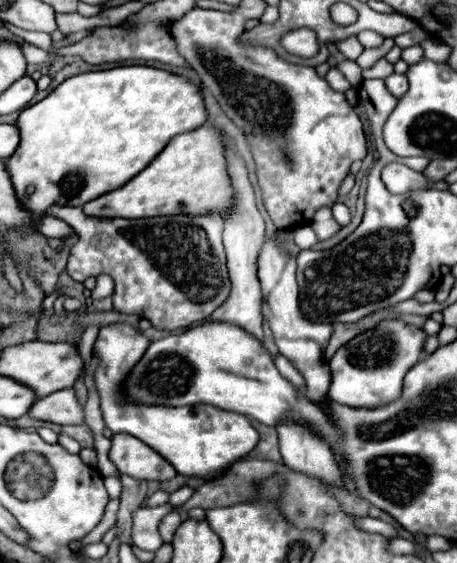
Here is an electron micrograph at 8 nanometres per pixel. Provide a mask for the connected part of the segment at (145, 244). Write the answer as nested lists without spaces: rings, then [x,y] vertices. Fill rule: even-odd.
[[[53,206],[51,214],[65,220],[79,234],[79,242],[71,248],[67,274],[75,282],[109,274],[115,280],[113,308],[127,314],[151,316],[157,330],[171,332],[203,322],[229,296],[231,284],[221,244],[223,220],[215,212],[211,216],[179,214],[141,220],[103,220],[85,216],[81,208]]]

